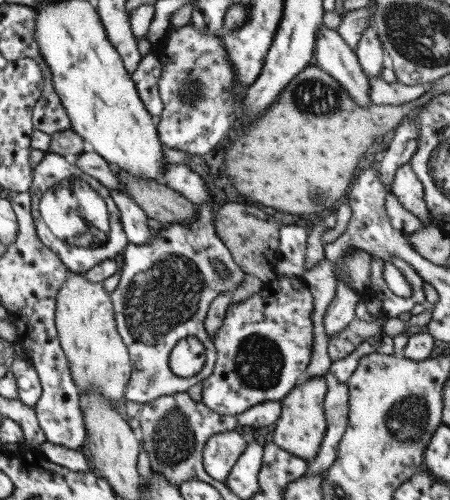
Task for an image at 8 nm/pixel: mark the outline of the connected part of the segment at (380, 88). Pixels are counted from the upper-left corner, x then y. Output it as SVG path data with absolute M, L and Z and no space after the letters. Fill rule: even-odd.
M382 76L368 77L368 98L376 105L400 105L408 101L418 100L424 91L430 89L431 83L406 85L396 81L393 84L386 83Z

